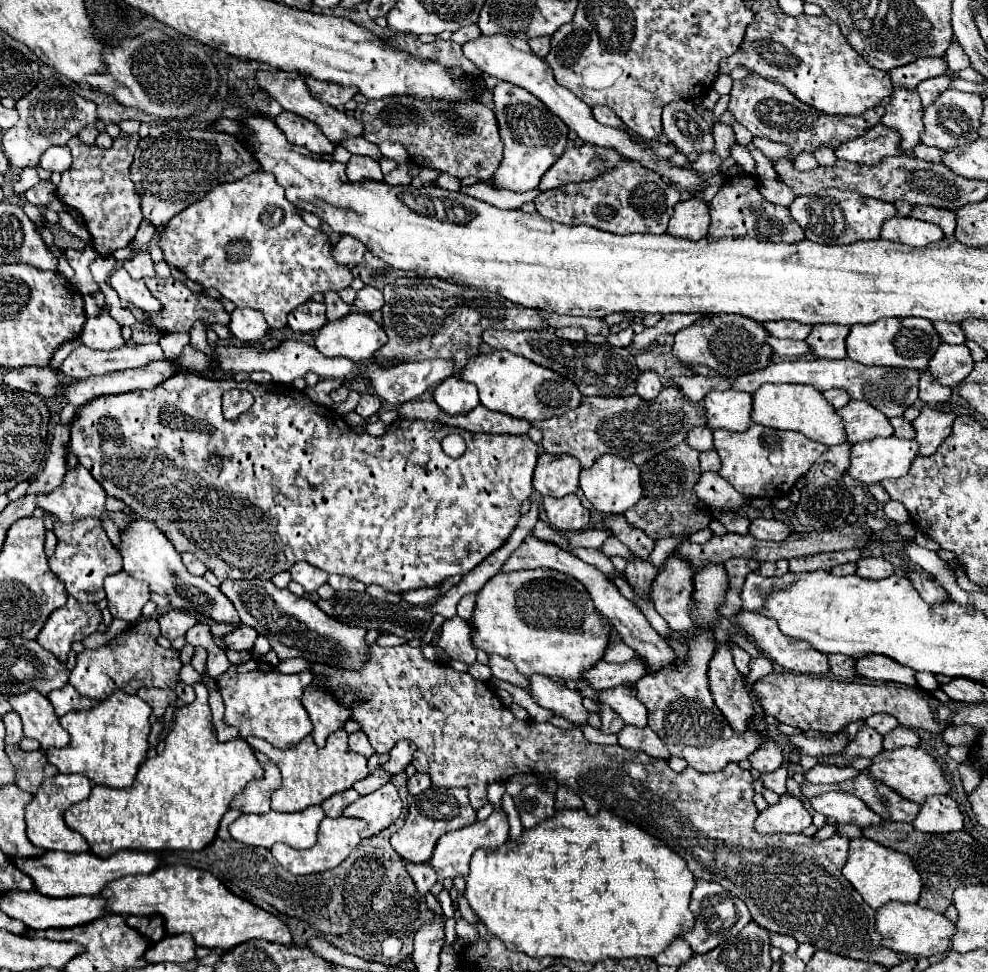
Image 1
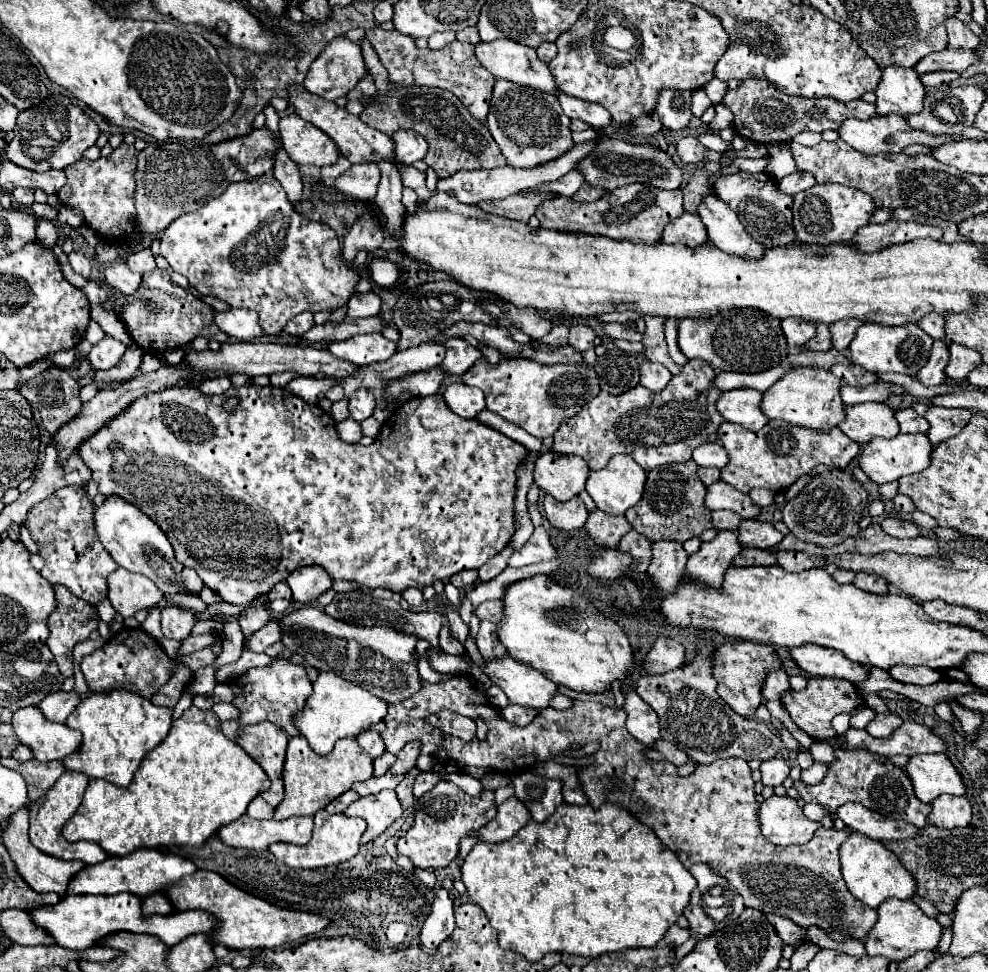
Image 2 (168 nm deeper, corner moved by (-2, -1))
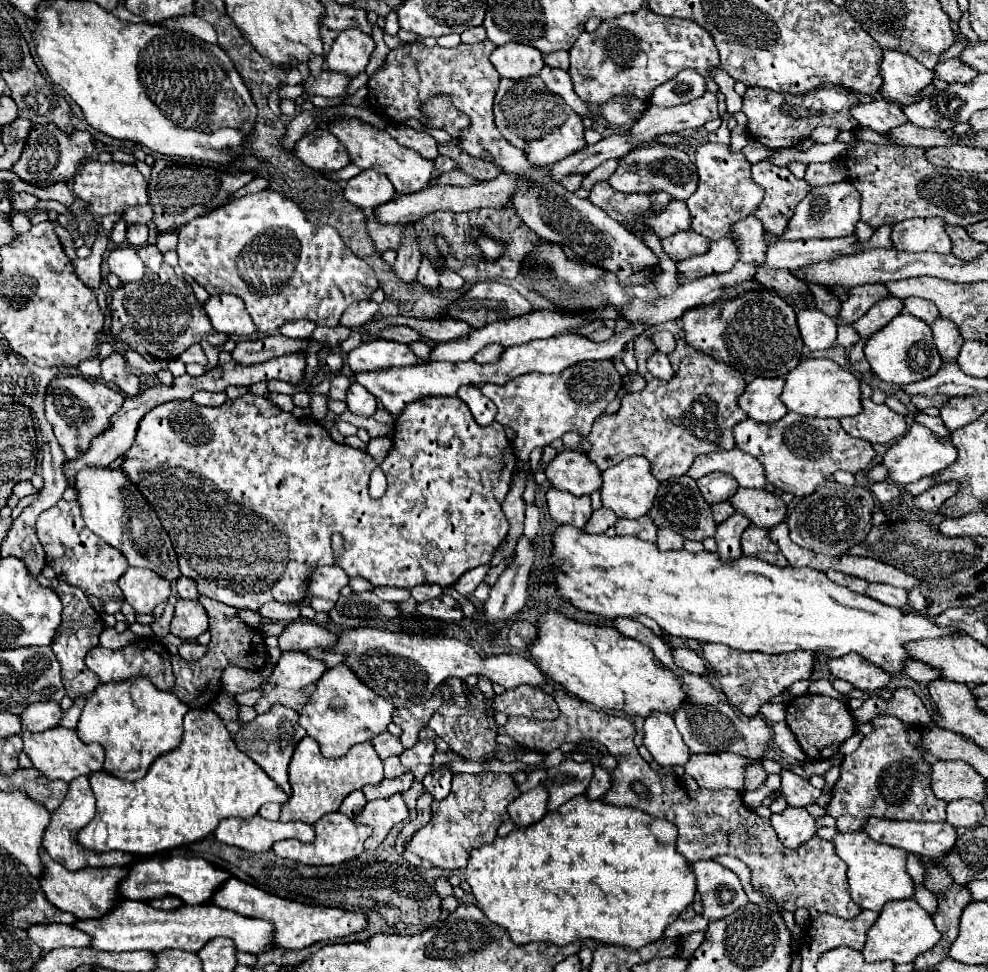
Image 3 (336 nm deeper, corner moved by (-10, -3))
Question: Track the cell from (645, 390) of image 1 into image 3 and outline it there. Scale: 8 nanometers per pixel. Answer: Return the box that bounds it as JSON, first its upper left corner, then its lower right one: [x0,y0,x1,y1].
[647,352,675,380]

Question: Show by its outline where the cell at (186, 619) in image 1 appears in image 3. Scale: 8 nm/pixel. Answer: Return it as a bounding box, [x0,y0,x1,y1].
[171,598,207,640]

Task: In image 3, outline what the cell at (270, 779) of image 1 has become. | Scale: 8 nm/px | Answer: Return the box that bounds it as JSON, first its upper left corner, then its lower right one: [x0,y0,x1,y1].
[235,704,305,796]

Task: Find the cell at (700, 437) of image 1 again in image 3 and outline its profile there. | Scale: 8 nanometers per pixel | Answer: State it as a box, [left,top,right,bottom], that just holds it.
[689,448,767,490]

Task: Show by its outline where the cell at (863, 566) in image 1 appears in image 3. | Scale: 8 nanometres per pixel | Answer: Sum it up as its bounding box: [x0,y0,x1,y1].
[865,584,907,608]

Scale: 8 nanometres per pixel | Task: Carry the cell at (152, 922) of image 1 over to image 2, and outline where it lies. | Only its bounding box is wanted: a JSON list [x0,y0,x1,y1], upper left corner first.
[143,894,173,914]

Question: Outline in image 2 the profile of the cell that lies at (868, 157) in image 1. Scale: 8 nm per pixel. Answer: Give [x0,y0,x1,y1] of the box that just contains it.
[839,114,963,154]

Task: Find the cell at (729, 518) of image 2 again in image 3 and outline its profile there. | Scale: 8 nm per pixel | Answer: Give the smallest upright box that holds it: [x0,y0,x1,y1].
[713,502,735,524]

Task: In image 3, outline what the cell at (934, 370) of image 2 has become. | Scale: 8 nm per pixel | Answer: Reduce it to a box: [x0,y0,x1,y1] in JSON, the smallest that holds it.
[931,318,963,362]

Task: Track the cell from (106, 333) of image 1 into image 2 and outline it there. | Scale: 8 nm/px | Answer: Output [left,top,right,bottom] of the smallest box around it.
[89,336,127,370]

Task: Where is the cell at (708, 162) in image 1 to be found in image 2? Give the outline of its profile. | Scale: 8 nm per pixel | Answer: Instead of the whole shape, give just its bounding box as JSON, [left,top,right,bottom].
[677,136,721,164]

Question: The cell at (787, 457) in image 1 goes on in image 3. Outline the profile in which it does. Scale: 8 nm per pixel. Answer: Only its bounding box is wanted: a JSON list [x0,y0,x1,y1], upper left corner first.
[733,412,875,498]

